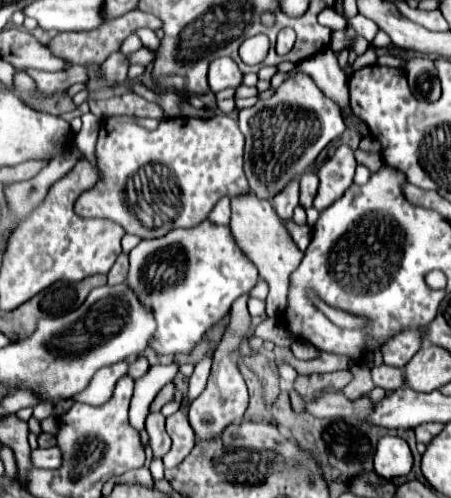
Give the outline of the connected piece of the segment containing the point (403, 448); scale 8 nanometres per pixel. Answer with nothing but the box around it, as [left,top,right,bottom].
[375,435,413,481]

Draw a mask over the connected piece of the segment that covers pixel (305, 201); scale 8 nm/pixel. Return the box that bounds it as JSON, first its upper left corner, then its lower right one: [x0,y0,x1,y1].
[299,173,319,209]

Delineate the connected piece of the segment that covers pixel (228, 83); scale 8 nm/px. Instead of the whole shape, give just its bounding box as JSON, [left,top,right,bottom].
[209,57,243,93]

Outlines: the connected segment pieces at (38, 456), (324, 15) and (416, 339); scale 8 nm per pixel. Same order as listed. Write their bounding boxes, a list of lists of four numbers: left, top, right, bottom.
[[31,447,61,469],[317,7,345,29],[383,329,423,367]]

